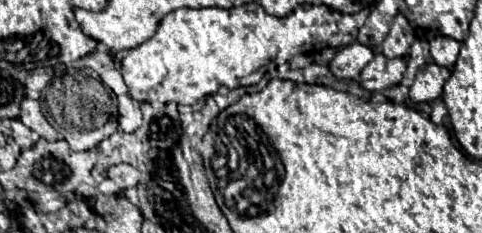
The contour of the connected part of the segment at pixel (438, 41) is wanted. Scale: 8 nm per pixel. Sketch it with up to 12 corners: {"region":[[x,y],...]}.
{"region":[[450,37],[428,41],[430,59],[452,67],[458,57],[458,41]]}

